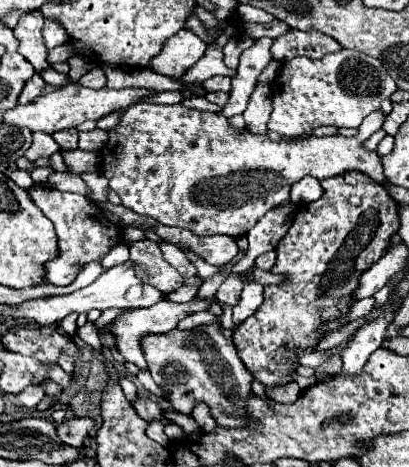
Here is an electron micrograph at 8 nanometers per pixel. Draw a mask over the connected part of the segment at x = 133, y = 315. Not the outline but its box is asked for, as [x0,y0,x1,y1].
[110,299,216,369]

